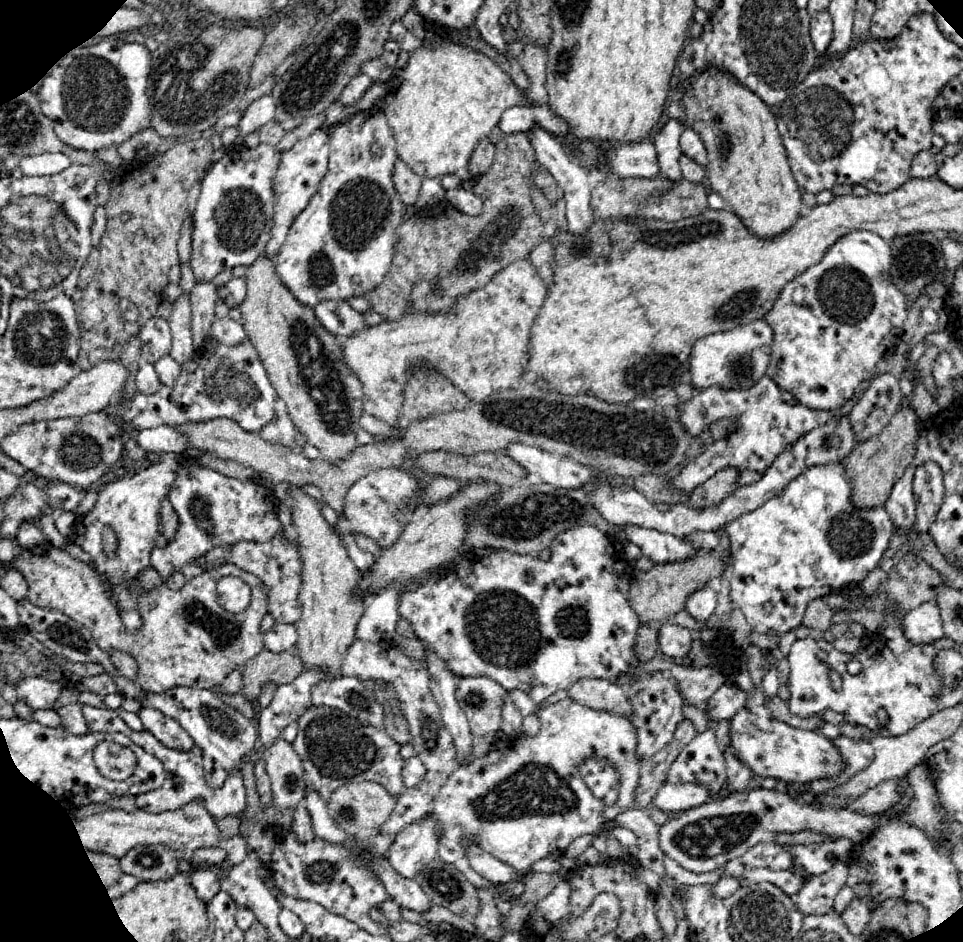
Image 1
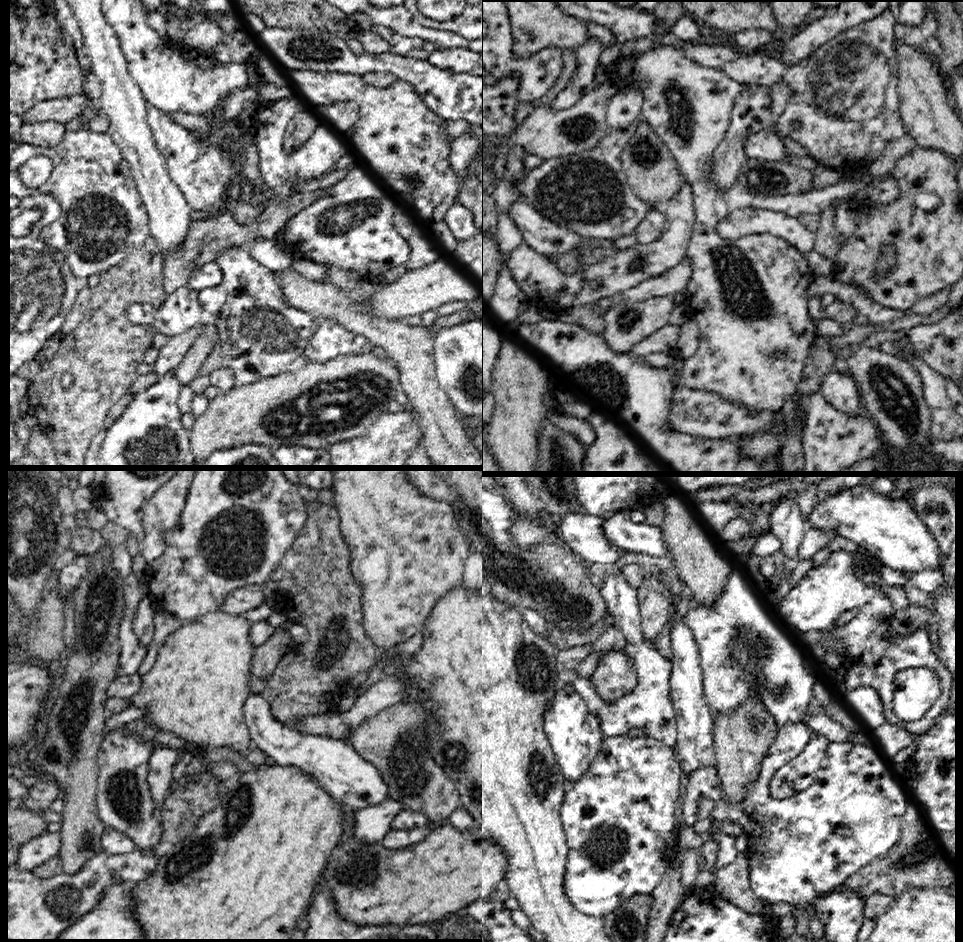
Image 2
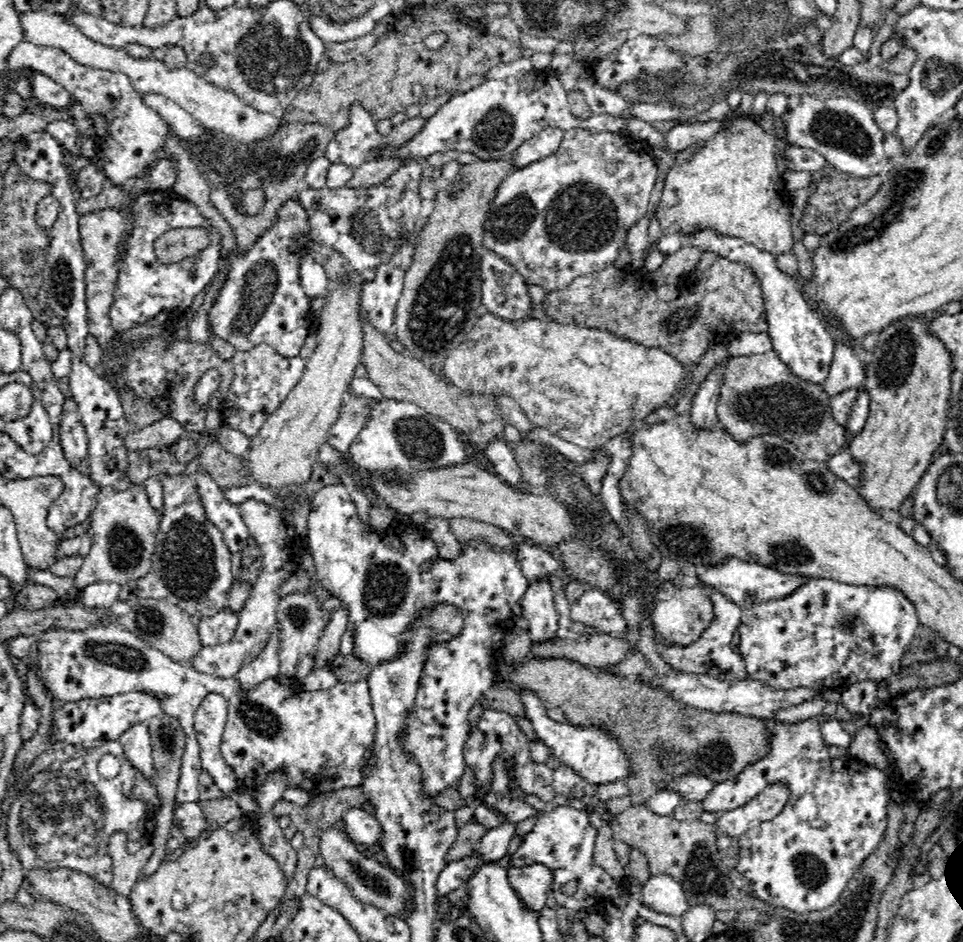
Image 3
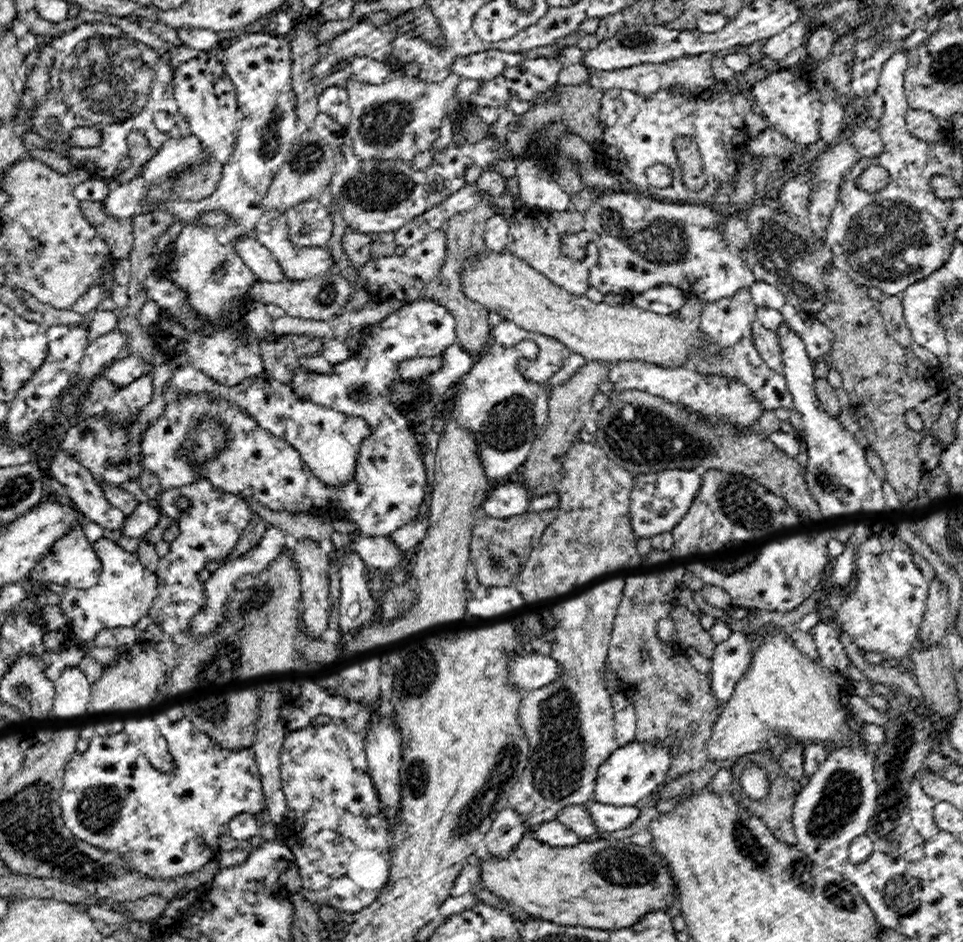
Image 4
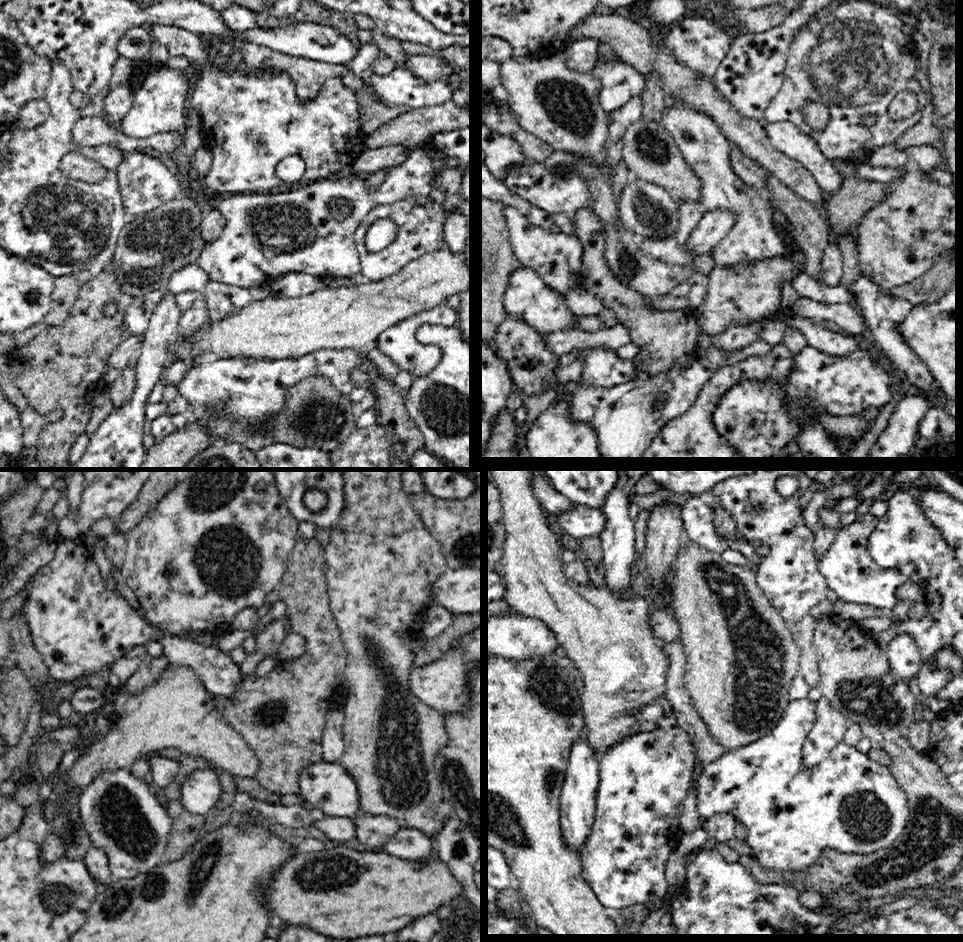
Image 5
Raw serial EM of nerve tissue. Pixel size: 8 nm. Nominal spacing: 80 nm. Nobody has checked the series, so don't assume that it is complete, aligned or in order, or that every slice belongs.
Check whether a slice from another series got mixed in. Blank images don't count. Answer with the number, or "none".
none

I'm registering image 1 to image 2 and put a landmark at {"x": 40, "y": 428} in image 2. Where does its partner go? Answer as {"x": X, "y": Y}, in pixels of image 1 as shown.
{"x": 148, "y": 161}

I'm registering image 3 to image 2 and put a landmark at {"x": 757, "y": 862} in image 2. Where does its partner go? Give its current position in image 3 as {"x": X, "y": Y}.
{"x": 857, "y": 772}

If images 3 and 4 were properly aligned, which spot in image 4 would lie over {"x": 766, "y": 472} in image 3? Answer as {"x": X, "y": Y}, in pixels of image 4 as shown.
{"x": 496, "y": 744}

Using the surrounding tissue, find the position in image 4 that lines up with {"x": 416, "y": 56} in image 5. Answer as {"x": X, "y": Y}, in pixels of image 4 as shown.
{"x": 533, "y": 63}

